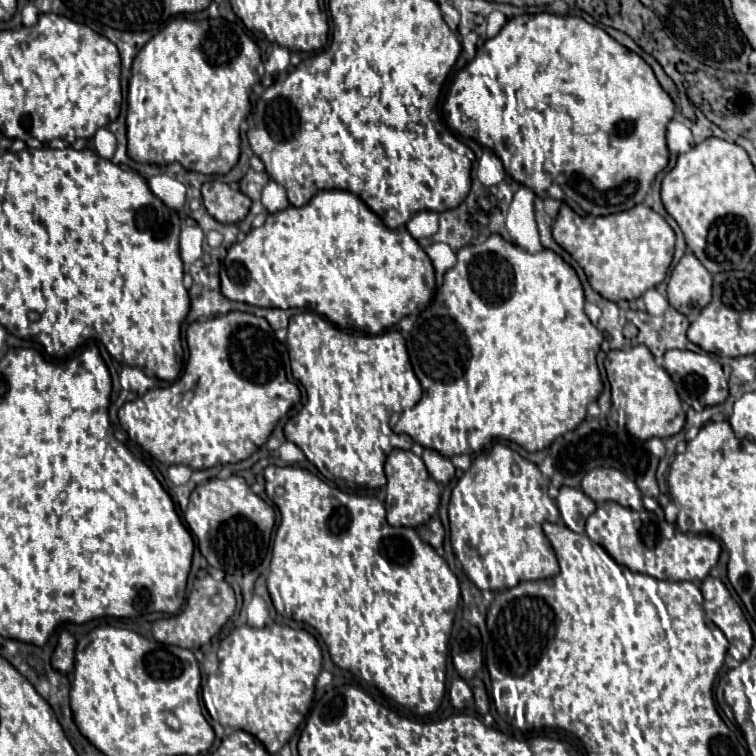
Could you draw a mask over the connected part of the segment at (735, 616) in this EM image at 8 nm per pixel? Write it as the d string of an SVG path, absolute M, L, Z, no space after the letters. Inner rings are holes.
M706 577L700 589L704 595L706 615L712 619L716 627L722 629L722 633L730 641L728 654L739 662L748 658L755 639L740 605L732 599L730 591L720 579Z

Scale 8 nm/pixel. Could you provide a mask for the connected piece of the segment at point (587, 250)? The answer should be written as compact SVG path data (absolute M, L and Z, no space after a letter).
M562 203L552 237L584 269L592 289L608 301L636 301L648 289L662 283L672 265L676 243L676 235L666 219L646 205L606 217L582 217Z

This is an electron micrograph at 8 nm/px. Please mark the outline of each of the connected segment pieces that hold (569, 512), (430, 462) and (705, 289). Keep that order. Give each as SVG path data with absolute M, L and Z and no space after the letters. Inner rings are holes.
M562 487L560 495L556 497L556 505L560 509L562 521L574 533L584 533L584 523L588 515L596 509L596 503L574 487Z
M424 449L422 459L424 459L424 463L426 463L426 469L430 471L430 475L432 475L438 483L446 485L446 483L454 477L454 465L450 463L448 457L440 455L438 451Z
M686 253L672 269L668 301L682 315L698 315L712 299L712 275L694 253Z

